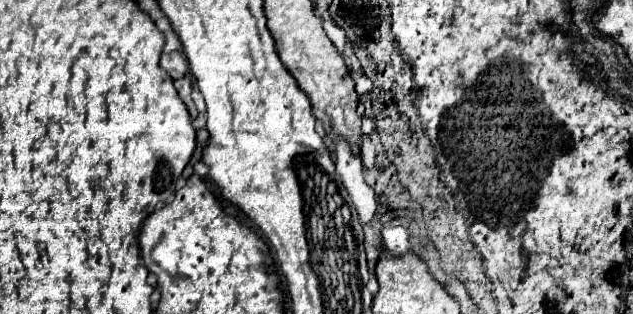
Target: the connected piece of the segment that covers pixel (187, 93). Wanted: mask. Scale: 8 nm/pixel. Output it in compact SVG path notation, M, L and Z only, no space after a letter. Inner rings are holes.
M187 75L185 79L177 79L177 81L175 81L175 89L177 89L181 101L187 105L191 119L195 119L195 117L197 117L197 109L195 109L195 103L193 103L193 99L191 99L191 77Z

